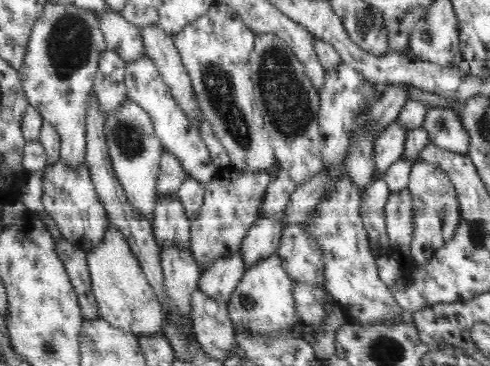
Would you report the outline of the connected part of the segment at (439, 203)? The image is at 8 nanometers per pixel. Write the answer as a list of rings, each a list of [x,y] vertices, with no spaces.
[[[423,160],[413,161],[407,188],[415,212],[415,232],[412,232],[410,252],[413,263],[422,266],[433,258],[437,248],[444,247],[444,244],[450,242],[456,235],[462,204],[460,204],[458,188],[450,177],[443,170]]]

